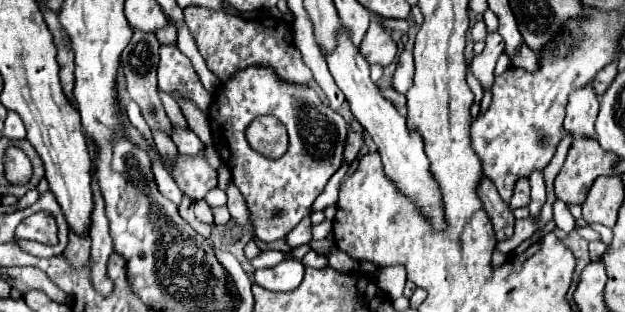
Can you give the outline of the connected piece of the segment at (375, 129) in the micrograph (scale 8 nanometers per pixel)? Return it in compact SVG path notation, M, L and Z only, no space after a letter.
M344 27L340 29L338 47L330 55L326 55L326 63L330 67L330 73L336 81L336 85L346 95L346 101L350 103L350 109L352 109L354 117L358 119L358 123L364 127L364 131L376 143L378 153L382 157L386 177L394 183L394 187L406 199L410 199L418 207L420 215L432 225L434 231L446 231L442 193L440 193L440 187L438 187L436 179L430 173L430 161L424 153L422 135L414 133L406 125L406 117L402 117L398 113L398 109L388 99L382 97L382 93L378 91L378 87L370 79L370 65L366 63L362 53L350 43L350 39L346 37Z

